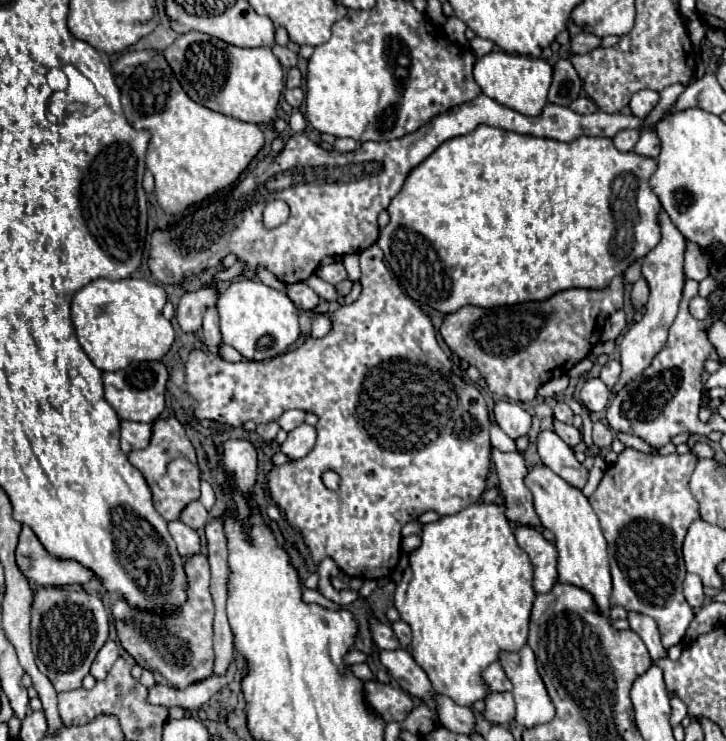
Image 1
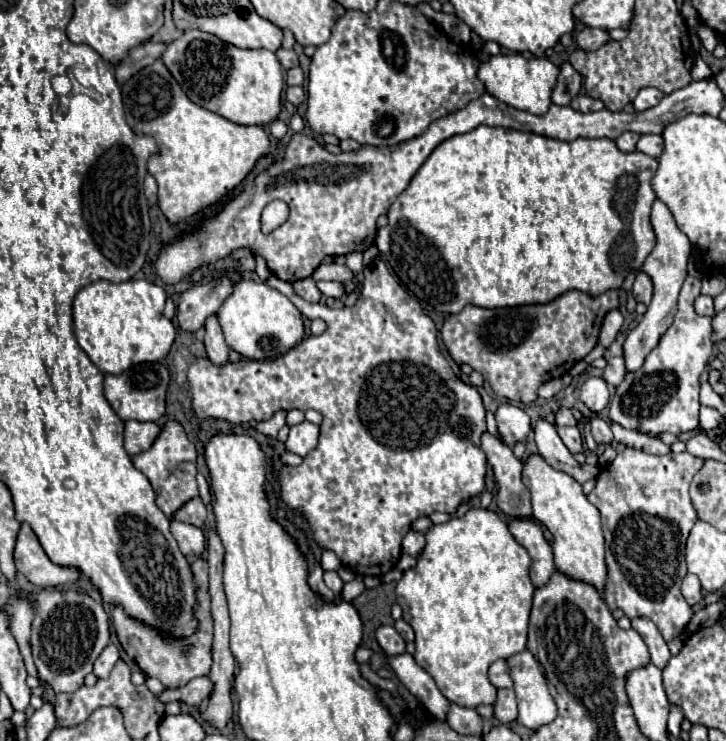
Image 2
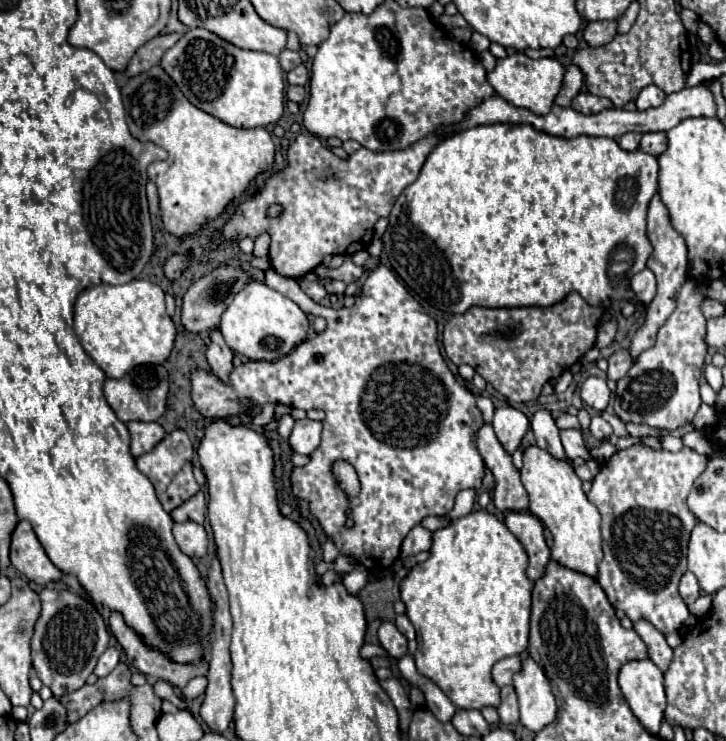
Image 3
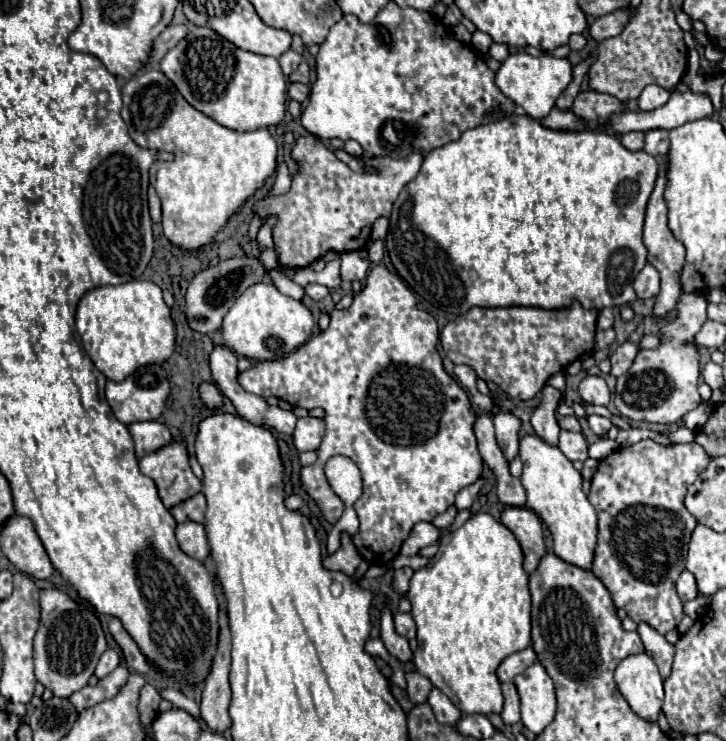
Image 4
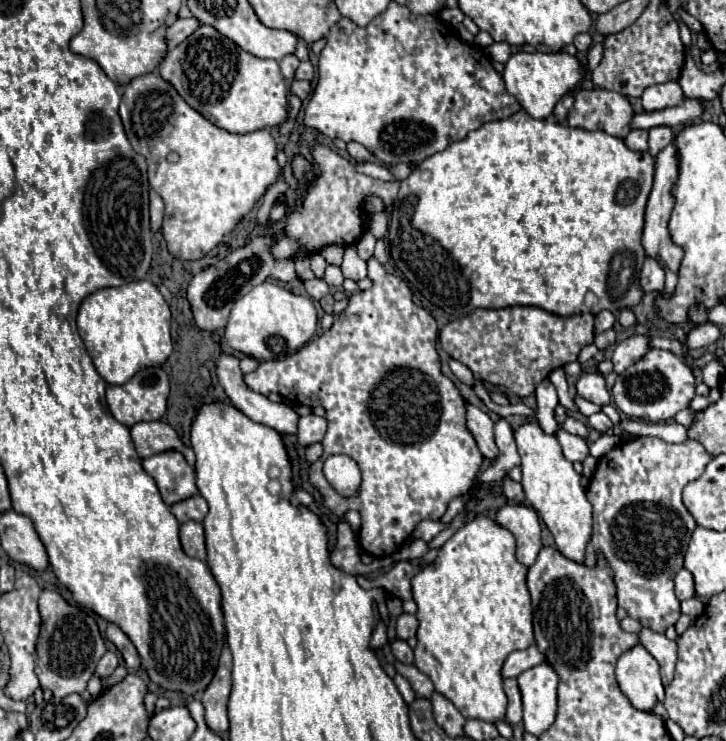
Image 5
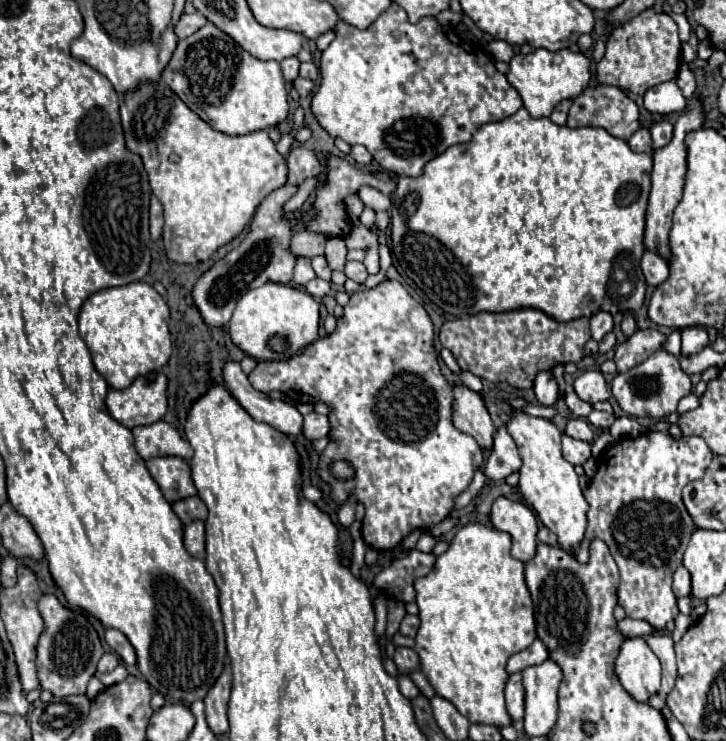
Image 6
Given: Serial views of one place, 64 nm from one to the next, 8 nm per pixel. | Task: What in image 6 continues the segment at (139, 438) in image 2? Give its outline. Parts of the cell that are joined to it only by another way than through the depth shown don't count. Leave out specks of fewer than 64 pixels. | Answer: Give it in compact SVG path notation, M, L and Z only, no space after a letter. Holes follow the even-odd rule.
M164 420L148 426L136 426L132 428L132 434L136 450L144 460L154 456L180 456L184 460L190 460L194 456L192 446L182 440L176 428Z

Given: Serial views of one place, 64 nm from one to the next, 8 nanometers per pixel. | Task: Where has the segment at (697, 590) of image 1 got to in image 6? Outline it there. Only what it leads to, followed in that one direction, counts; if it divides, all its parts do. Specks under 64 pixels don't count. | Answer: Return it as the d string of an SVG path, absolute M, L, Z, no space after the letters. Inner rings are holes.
M680 566L676 572L674 572L674 584L672 584L672 588L674 588L674 594L676 594L676 598L682 598L682 596L690 596L690 572L684 568L684 566Z

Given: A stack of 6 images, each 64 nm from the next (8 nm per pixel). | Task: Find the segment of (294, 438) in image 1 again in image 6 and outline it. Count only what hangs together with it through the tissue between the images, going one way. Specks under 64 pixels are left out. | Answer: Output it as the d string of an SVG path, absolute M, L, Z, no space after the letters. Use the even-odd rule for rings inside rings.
M310 412L304 416L304 426L302 426L302 434L306 440L318 440L324 438L330 432L330 424L326 416L320 416L316 412Z

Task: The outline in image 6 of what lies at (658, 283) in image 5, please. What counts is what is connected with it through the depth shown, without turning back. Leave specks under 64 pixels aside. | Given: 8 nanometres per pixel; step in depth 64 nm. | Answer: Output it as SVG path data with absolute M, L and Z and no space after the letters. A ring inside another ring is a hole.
M646 250L644 256L642 256L642 262L640 262L640 268L644 272L644 278L646 278L648 286L660 286L670 276L668 264L656 252Z

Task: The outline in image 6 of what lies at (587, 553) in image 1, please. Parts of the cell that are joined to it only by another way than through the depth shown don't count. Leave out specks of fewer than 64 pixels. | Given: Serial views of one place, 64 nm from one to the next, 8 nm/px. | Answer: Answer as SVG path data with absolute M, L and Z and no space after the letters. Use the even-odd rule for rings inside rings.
M512 412L510 416L512 418L506 426L522 458L520 484L518 484L522 498L536 512L536 516L544 522L544 526L558 536L560 548L576 556L576 550L588 526L586 512L590 506L584 500L574 466L562 458L560 430L550 420L544 420L544 418L532 418L526 414L516 414L516 412Z

